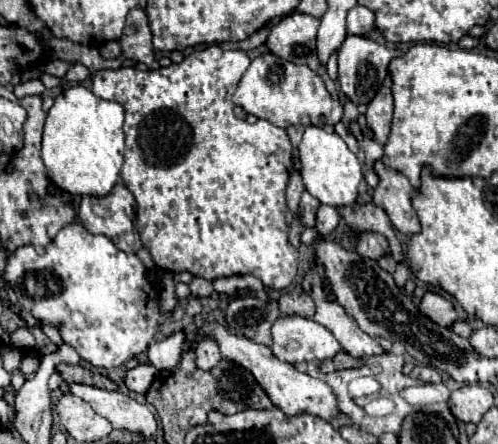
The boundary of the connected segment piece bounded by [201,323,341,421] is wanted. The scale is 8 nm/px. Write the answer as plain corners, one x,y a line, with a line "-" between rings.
209,323
201,327
201,335
205,337
213,337
219,347
221,347
221,355
229,361
235,361
239,365
243,365
245,369
249,369
253,373
253,377
257,379
257,383
269,393
269,399
285,413
285,415
301,415
301,413
309,413
309,415
317,415
325,421
331,421
335,417
341,415
339,405
337,405
337,395
333,393
333,389
329,389
329,385
317,377
309,377
307,373
301,373
295,365
279,361
271,349
267,345
259,345
247,337
241,335
233,335
229,333
225,327
217,325
217,323

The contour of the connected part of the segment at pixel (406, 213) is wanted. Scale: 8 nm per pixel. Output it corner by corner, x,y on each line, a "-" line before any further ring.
381,161
375,163
375,171
379,175
379,185
373,193
373,203
383,207
397,231
411,237
421,231
417,213
411,205
413,187
409,179
393,169
387,169

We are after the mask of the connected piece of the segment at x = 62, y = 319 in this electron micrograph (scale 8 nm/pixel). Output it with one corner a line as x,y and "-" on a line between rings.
77,221
63,227
43,255
39,255
31,245
13,251
3,279
15,289
25,311
29,311
37,321
57,327
67,345
71,345
85,361
103,369
115,369
127,359
147,351
159,327
171,317
171,311
161,309
159,297
157,303
149,303
153,287
141,259
137,255
123,253
105,235
91,235

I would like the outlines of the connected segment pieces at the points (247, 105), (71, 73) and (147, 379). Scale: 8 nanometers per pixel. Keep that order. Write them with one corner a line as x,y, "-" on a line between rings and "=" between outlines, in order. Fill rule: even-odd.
273,53
259,55
251,61
233,95
233,103
243,107
247,113
267,119
283,129
291,125
333,127
343,117
343,103
331,97
323,79
315,71
311,71
307,65
293,65
291,61
285,61
=
71,65
69,71
67,71
67,75
65,75
65,79
73,81
73,83
81,83
81,81
85,81
87,77
89,77
89,69
83,67
83,65
=
139,363
135,369
129,369
129,371
127,371
125,383
127,383
127,387
129,387
131,391
135,391
135,393
147,393
147,389
149,389
151,383
153,383
155,373
157,373
157,369
155,369
153,365
149,365
149,363

